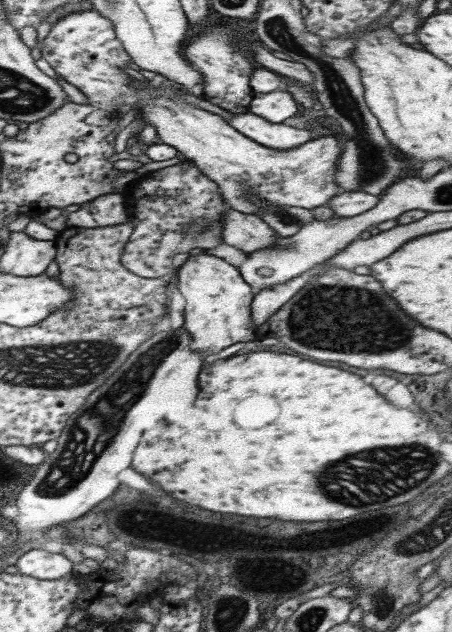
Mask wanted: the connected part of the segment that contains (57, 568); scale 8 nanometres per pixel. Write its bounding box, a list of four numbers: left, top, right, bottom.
[16,550,72,580]

